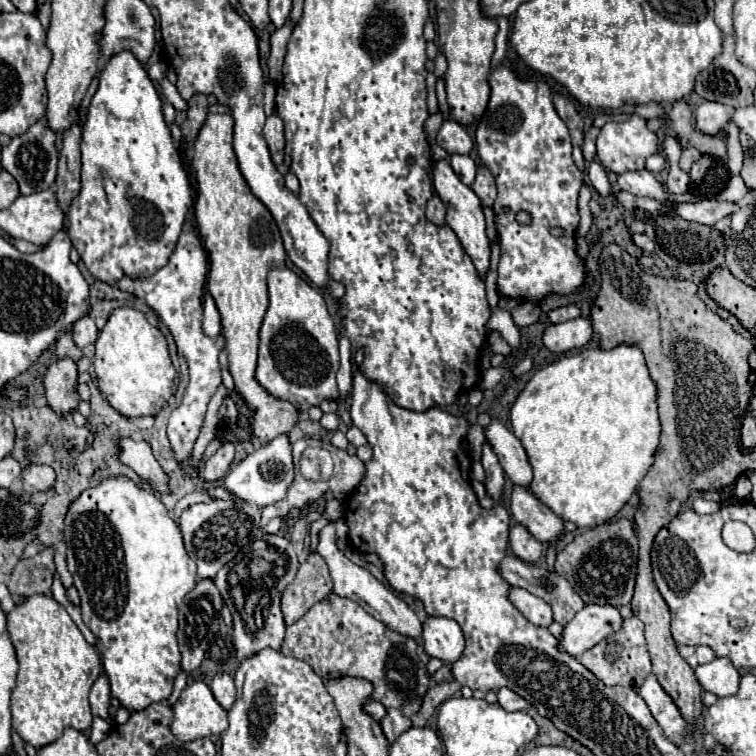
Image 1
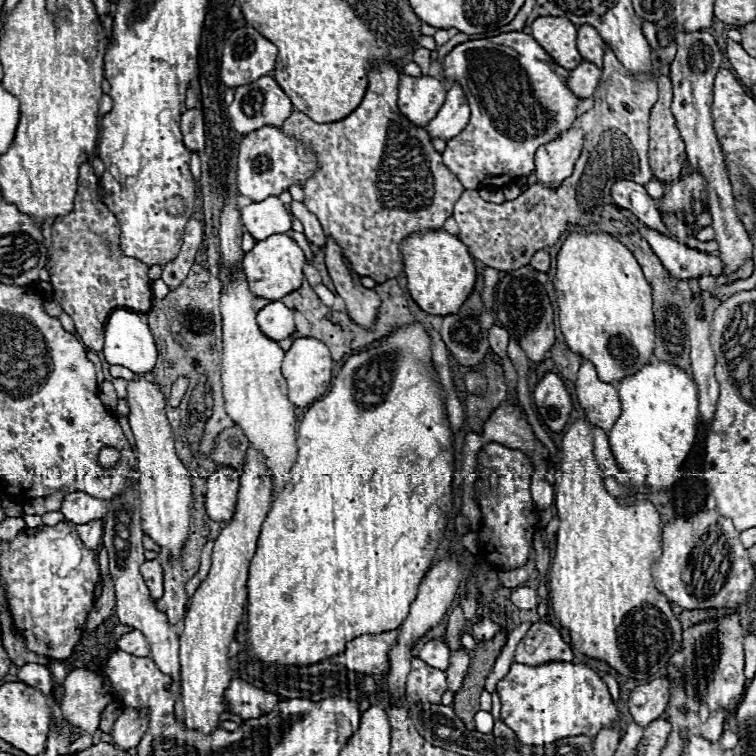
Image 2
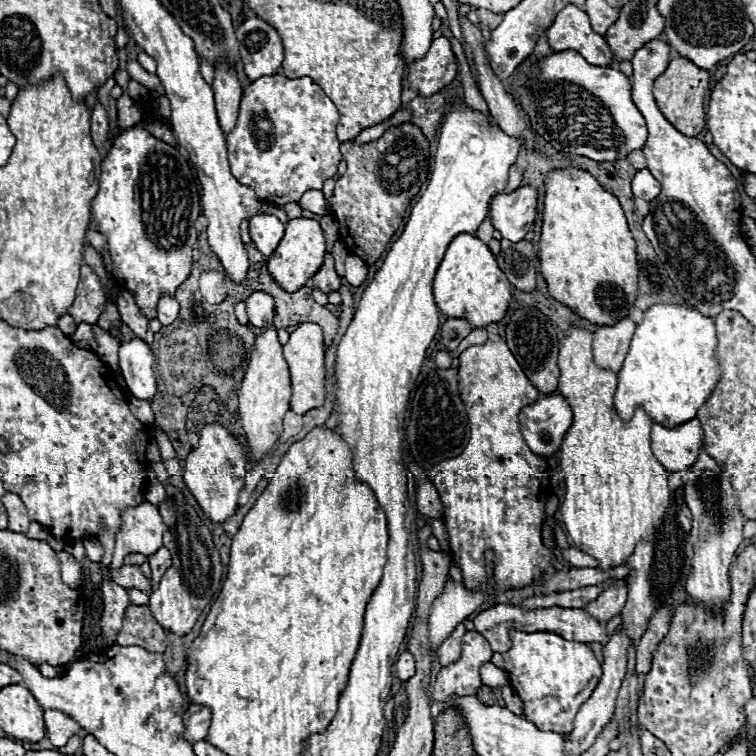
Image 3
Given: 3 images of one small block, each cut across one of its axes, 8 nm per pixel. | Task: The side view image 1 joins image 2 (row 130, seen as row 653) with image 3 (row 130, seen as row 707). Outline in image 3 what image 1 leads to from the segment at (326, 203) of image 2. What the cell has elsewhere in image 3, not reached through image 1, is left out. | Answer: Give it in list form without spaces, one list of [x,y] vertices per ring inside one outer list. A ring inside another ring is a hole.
[[[402,122],[396,126],[388,126],[386,132],[368,144],[356,144],[356,142],[344,142],[340,144],[340,152],[348,164],[346,174],[336,182],[334,192],[330,196],[330,216],[340,226],[340,240],[350,248],[352,254],[360,256],[366,264],[374,264],[380,254],[390,244],[394,232],[398,230],[410,202],[420,192],[422,184],[428,178],[430,172],[430,144],[426,136],[420,132],[418,126],[412,122]]]

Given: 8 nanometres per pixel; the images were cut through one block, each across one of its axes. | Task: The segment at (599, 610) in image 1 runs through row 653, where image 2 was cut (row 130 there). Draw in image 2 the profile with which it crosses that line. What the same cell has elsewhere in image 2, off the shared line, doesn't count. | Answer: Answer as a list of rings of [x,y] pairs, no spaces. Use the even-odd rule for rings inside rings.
[[[578,126],[562,132],[558,138],[550,140],[536,152],[536,178],[538,182],[558,188],[558,184],[570,176],[574,162],[578,160],[584,144],[584,132]]]

